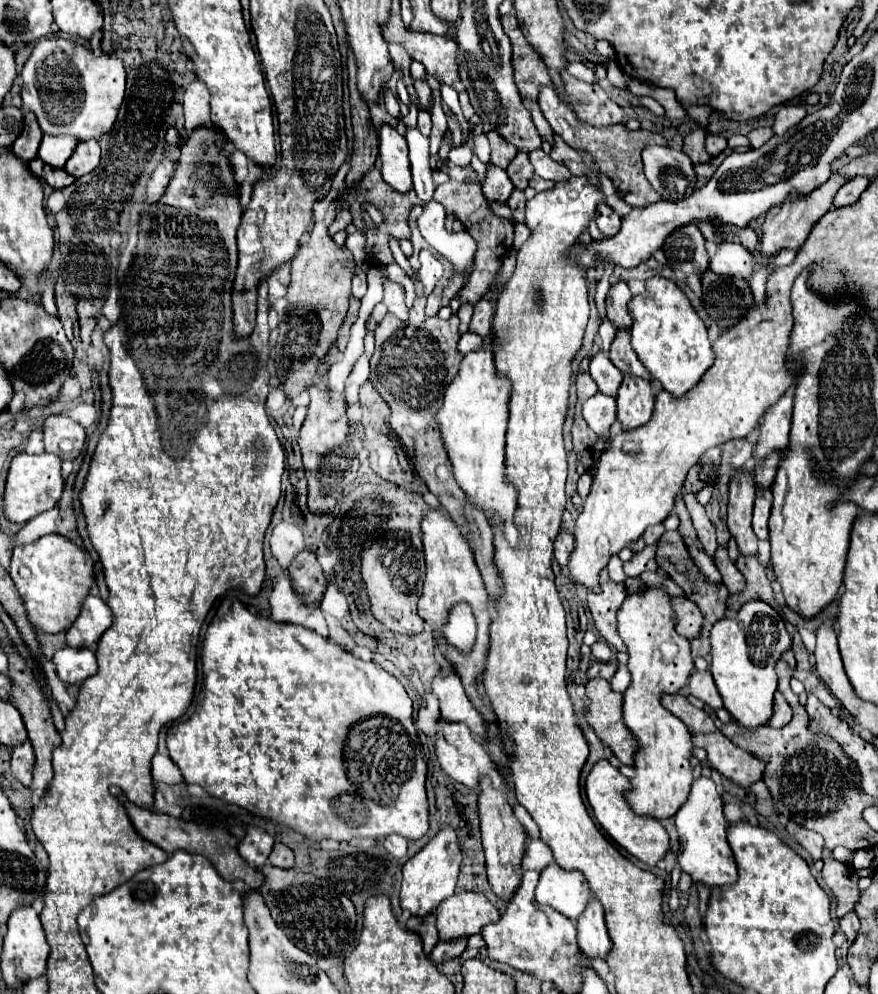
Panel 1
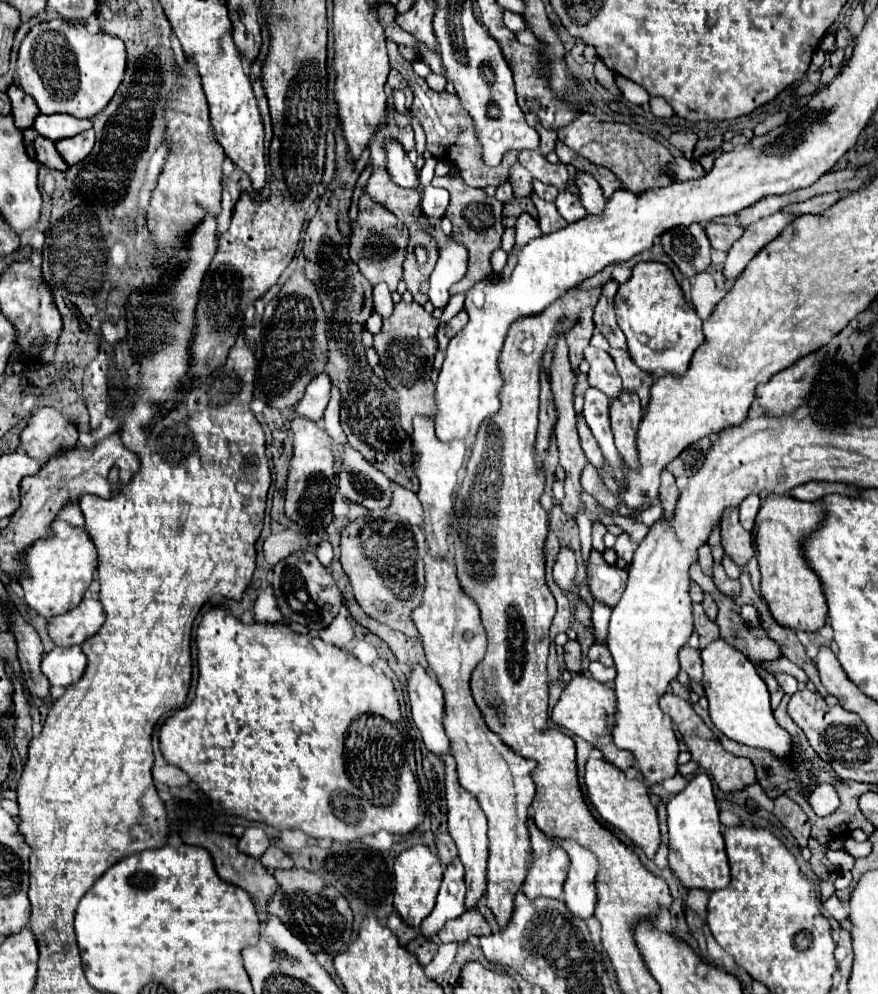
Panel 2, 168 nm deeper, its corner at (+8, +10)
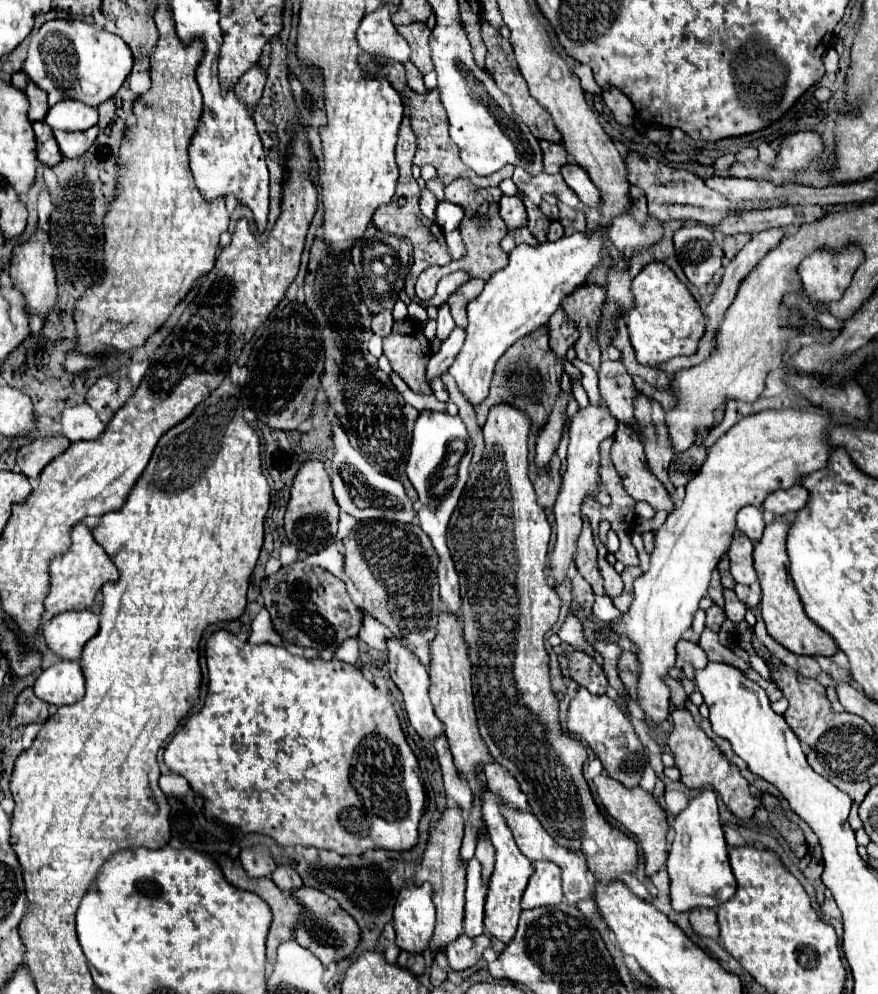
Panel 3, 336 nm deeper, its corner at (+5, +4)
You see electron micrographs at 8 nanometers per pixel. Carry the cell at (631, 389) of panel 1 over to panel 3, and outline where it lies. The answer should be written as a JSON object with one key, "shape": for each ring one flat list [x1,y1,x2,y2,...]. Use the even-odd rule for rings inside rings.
{"shape":[[618,423,618,429,616,429,616,435,614,435,614,445,612,445,612,461,614,461,614,467,616,467,616,471,620,473,620,477,624,481,624,489,628,491,630,497,634,497,636,501,650,503,656,511,660,511,660,509,672,511,674,509,674,503,668,497,666,489,660,485,660,481,656,481,656,477,652,477,652,473,648,469,648,463,646,463,642,439,640,439,640,435,636,433,636,429,632,425]]}

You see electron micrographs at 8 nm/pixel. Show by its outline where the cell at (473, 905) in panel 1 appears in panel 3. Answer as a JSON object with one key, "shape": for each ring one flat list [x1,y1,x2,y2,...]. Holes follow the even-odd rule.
{"shape":[[462,933,456,941,448,943,448,947,446,947,446,957,448,957,450,969,464,971,464,969,476,965,486,947,490,947,488,935,466,937,466,933]]}

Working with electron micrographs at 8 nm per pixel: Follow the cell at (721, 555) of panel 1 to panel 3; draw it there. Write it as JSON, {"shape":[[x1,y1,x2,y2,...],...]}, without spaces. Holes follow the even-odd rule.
{"shape":[[724,589,724,599,726,599,726,605,724,605,726,617,732,619,734,623,742,621,744,613,746,613,746,605,736,597,736,593,732,589]]}

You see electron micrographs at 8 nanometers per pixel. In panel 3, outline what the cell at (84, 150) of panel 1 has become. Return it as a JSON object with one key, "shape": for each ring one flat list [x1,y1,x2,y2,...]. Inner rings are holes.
{"shape":[[98,127,86,129,84,133,54,133,54,135,56,135,62,155,68,159,78,159,92,147,98,135]]}

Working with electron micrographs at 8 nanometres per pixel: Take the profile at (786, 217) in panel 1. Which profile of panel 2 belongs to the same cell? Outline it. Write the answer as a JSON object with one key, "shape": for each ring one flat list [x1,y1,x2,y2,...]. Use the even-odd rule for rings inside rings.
{"shape":[[781,211,759,219,757,223,749,225,745,229,745,233,741,235,741,239,737,239,733,243,733,247,727,253,727,259,723,263,723,275,725,279,733,281,735,277,741,275,741,271,745,269,745,265,769,243,773,241,791,221,795,219,795,215,785,215]]}

